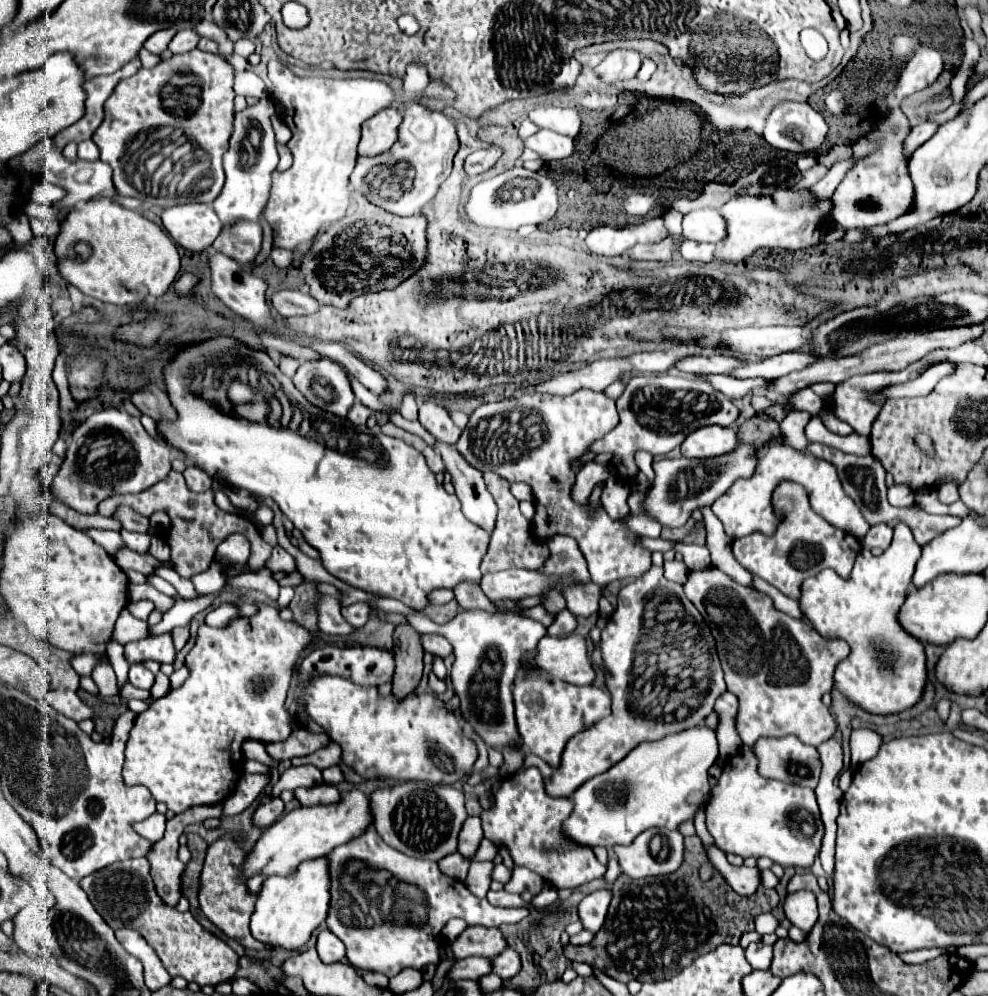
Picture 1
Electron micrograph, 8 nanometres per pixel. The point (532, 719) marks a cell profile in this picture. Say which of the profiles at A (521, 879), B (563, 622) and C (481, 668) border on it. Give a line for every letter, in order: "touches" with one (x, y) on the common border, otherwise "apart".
A: apart
B: apart
C: touches (512, 696)

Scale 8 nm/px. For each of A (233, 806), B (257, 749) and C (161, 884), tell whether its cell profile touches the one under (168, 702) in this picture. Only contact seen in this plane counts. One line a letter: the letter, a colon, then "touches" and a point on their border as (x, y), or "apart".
A: touches (234, 788)
B: touches (247, 740)
C: touches (199, 806)

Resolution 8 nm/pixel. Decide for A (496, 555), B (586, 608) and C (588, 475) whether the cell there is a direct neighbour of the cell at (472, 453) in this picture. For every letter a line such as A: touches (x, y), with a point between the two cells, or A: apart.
A: touches (498, 475)
B: touches (596, 585)
C: touches (573, 492)

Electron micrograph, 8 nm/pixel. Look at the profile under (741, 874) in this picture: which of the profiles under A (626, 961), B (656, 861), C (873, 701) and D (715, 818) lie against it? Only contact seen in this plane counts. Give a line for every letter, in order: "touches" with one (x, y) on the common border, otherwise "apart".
A: touches (726, 879)
B: apart
C: apart
D: touches (720, 849)

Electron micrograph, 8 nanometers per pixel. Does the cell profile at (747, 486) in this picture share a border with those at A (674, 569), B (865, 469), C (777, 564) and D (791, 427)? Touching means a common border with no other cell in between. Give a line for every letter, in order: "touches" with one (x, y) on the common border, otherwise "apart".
A: apart
B: touches (842, 484)
C: touches (810, 508)
D: touches (793, 447)

